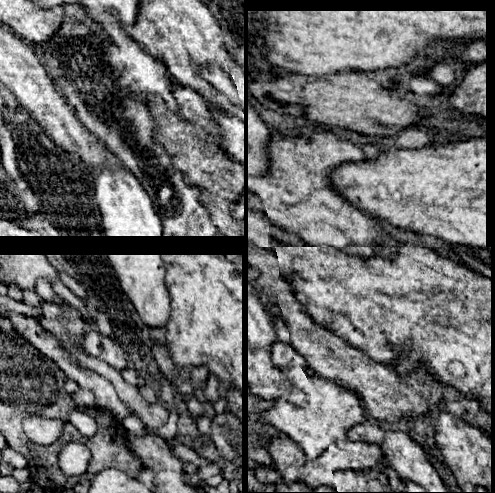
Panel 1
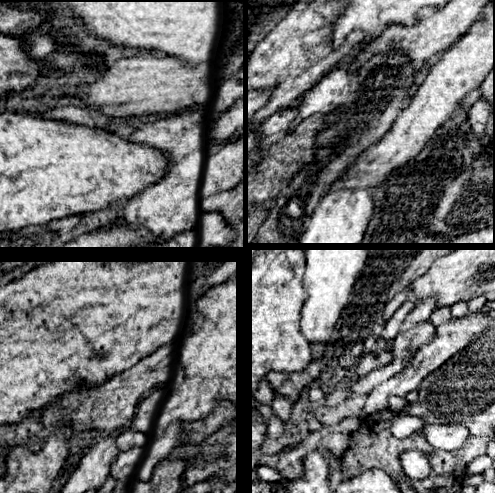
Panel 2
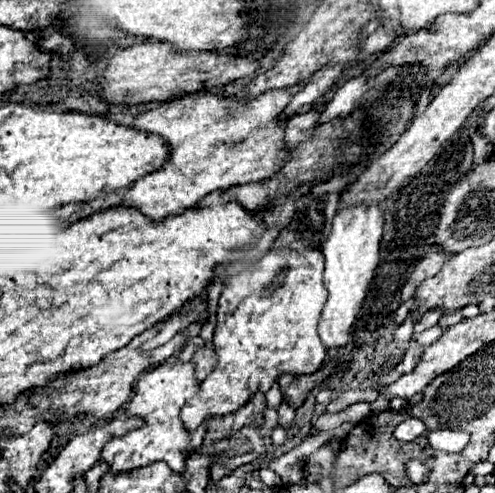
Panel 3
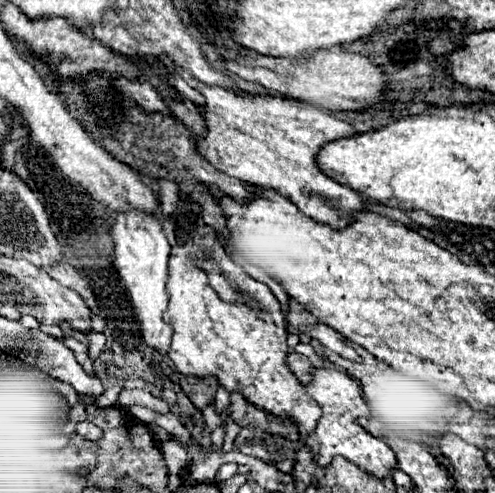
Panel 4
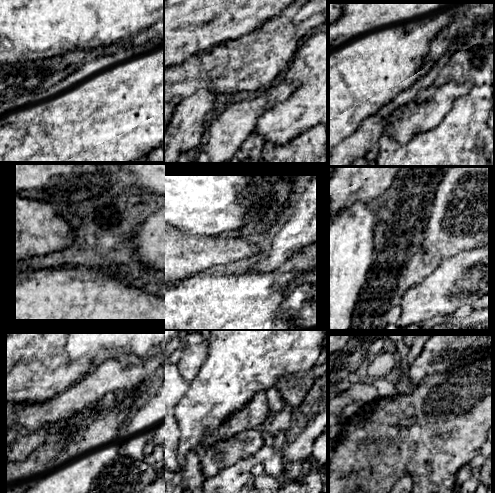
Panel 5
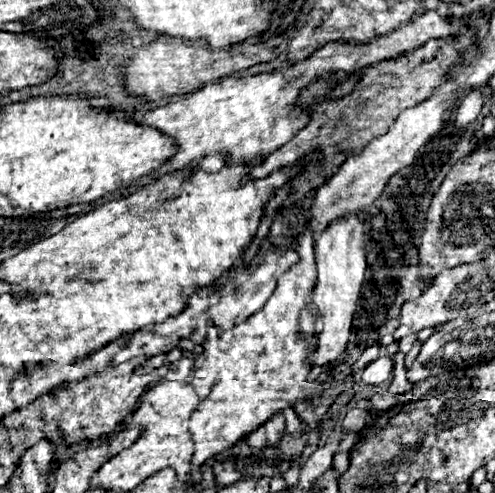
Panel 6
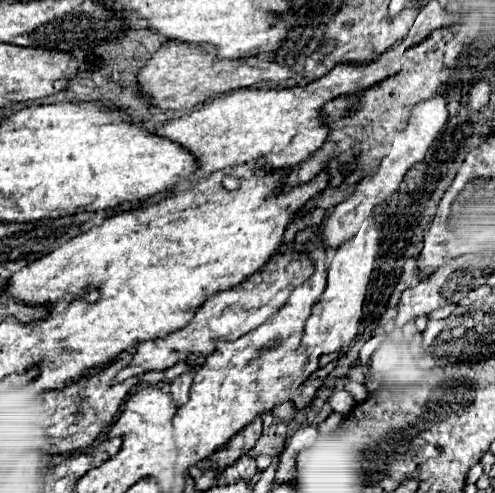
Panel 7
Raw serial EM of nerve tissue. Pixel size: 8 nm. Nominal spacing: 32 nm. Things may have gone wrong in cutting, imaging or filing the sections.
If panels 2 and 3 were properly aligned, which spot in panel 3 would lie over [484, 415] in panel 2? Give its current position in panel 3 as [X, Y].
[488, 418]

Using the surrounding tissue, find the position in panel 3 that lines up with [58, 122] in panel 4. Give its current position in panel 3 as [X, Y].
[436, 116]

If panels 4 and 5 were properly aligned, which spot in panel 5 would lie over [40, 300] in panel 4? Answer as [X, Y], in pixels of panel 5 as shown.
[454, 288]

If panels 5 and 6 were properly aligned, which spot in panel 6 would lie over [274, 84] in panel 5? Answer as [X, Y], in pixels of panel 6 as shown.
[120, 428]

